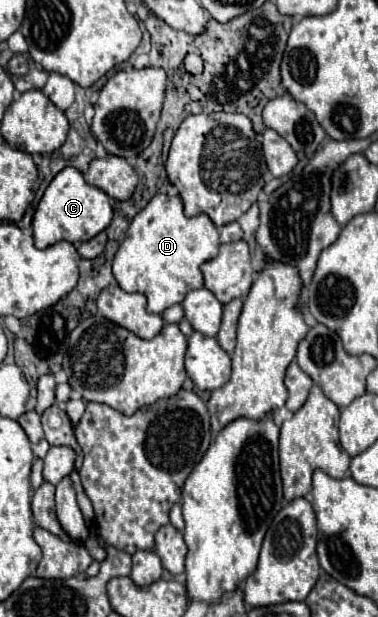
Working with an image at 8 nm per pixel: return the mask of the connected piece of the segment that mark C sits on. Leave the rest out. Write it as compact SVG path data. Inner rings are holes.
M74 167L62 169L52 183L48 185L44 197L40 199L32 227L34 227L34 243L38 249L46 249L58 241L70 241L70 243L84 243L92 237L96 237L100 231L104 231L112 221L112 203L110 197L84 181L82 173Z

